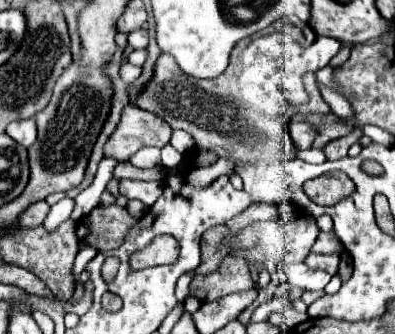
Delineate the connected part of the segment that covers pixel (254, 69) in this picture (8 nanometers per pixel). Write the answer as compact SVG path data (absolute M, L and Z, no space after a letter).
M283 33L265 35L265 37L255 39L241 55L243 73L239 77L239 87L241 87L243 103L257 111L277 113L277 105L281 103L281 99L291 101L291 103L307 101L309 95L303 87L303 75L307 71L315 73L323 69L325 63L329 63L329 59L339 51L339 47L341 43L331 37L317 37L315 43L309 47L299 47Z

